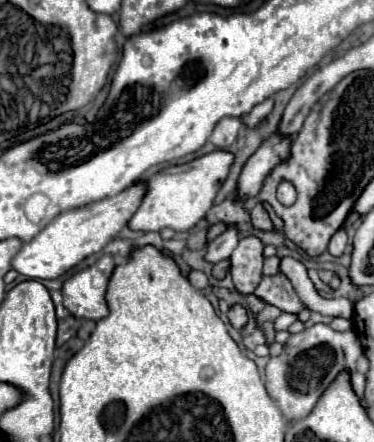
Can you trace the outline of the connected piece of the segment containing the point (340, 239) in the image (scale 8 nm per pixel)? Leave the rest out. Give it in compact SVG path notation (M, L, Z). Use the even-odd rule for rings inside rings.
M338 229L336 235L332 237L330 245L328 245L328 253L334 255L334 257L340 257L340 255L344 253L344 249L346 249L346 241L348 241L346 231L344 231L344 229Z

